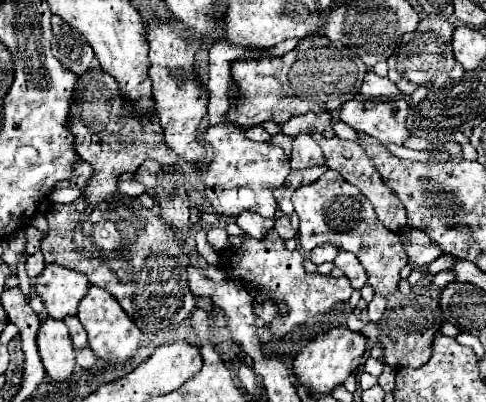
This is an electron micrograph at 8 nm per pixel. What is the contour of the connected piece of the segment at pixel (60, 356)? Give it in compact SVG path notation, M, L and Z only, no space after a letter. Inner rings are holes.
M44 319L38 331L38 351L46 373L54 381L68 381L74 375L76 351L64 321Z

